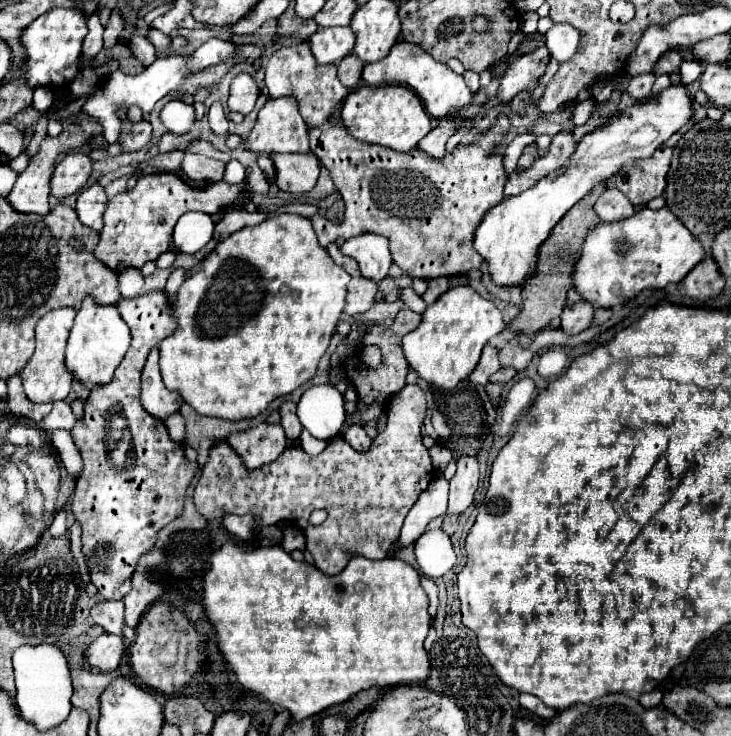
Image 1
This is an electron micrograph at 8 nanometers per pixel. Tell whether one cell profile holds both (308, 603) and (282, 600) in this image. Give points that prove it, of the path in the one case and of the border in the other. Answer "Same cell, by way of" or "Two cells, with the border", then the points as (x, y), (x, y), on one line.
Same cell, by way of (296, 601)

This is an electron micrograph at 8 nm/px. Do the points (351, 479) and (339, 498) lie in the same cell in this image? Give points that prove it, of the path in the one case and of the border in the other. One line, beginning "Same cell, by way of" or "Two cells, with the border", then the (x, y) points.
Same cell, by way of (345, 487), (343, 498)

